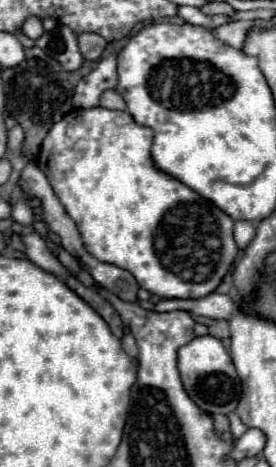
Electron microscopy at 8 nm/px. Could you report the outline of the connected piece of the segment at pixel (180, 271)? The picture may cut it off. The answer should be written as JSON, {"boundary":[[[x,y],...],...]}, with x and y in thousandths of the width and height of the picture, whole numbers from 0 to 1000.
{"boundary":[[[370,227],[319,231],[319,236],[283,231],[283,236],[246,240],[210,266],[196,266],[181,274],[181,287],[167,291],[167,304],[152,308],[138,343],[174,343],[174,347],[159,347],[152,364],[174,377],[181,394],[188,394],[203,420],[217,424],[217,433],[232,437],[239,454],[283,480],[283,493],[290,493],[297,514],[304,514],[304,527],[333,548],[348,548],[370,561],[391,561],[391,565],[413,565],[428,574],[449,574],[449,578],[478,582],[478,591],[500,600],[500,612],[536,621],[558,634],[580,634],[580,638],[739,638],[739,634],[754,634],[761,625],[775,625],[797,612],[804,595],[819,591],[819,582],[833,578],[833,570],[841,570],[841,561],[848,561],[848,552],[862,544],[862,527],[855,527],[848,505],[841,505],[848,471],[819,454],[804,454],[790,441],[775,441],[761,428],[732,424],[717,411],[703,411],[696,403],[681,403],[674,394],[638,385],[630,377],[616,377],[616,373],[601,373],[601,368],[587,368],[587,364],[572,364],[558,355],[551,334],[543,334],[551,291],[558,291],[558,283],[536,270],[493,266],[486,253],[464,240],[391,236],[391,231],[370,231]]]}

